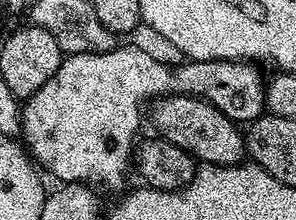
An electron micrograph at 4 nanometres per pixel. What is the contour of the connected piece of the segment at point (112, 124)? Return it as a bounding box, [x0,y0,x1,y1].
[20,44,266,186]

